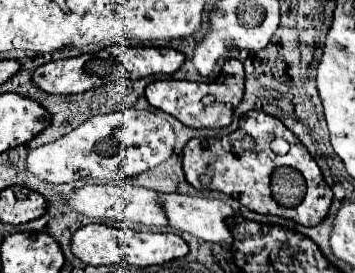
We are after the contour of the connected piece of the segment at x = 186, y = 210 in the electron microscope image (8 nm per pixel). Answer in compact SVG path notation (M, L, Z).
M181 193L163 195L161 201L171 227L187 231L203 241L233 243L227 219L233 217L235 211L225 201Z

